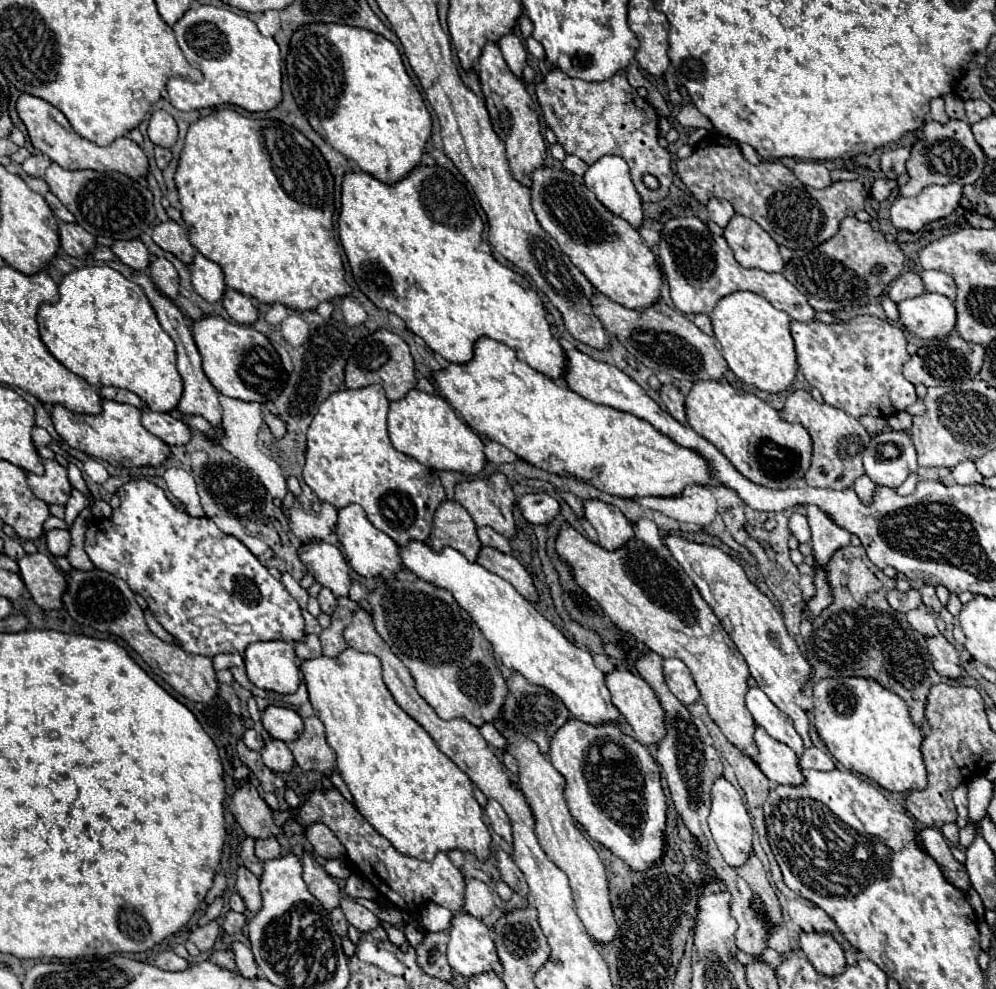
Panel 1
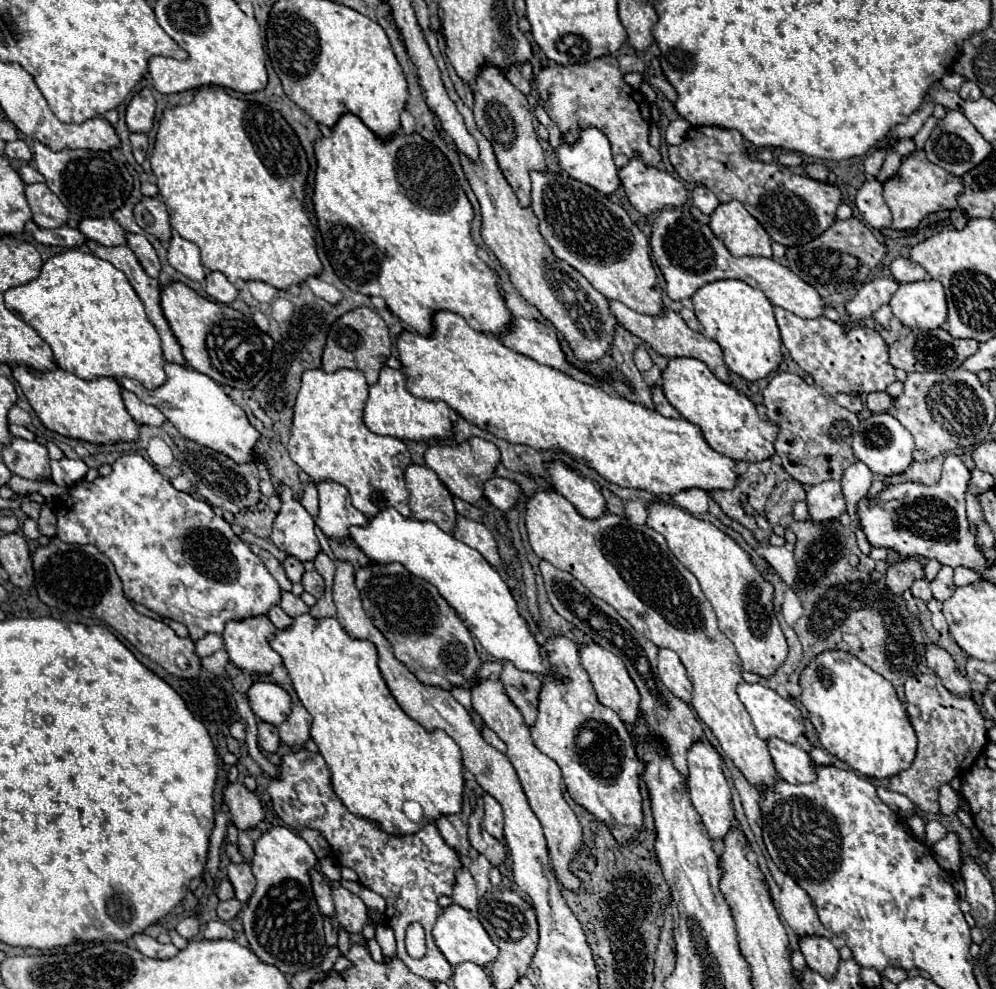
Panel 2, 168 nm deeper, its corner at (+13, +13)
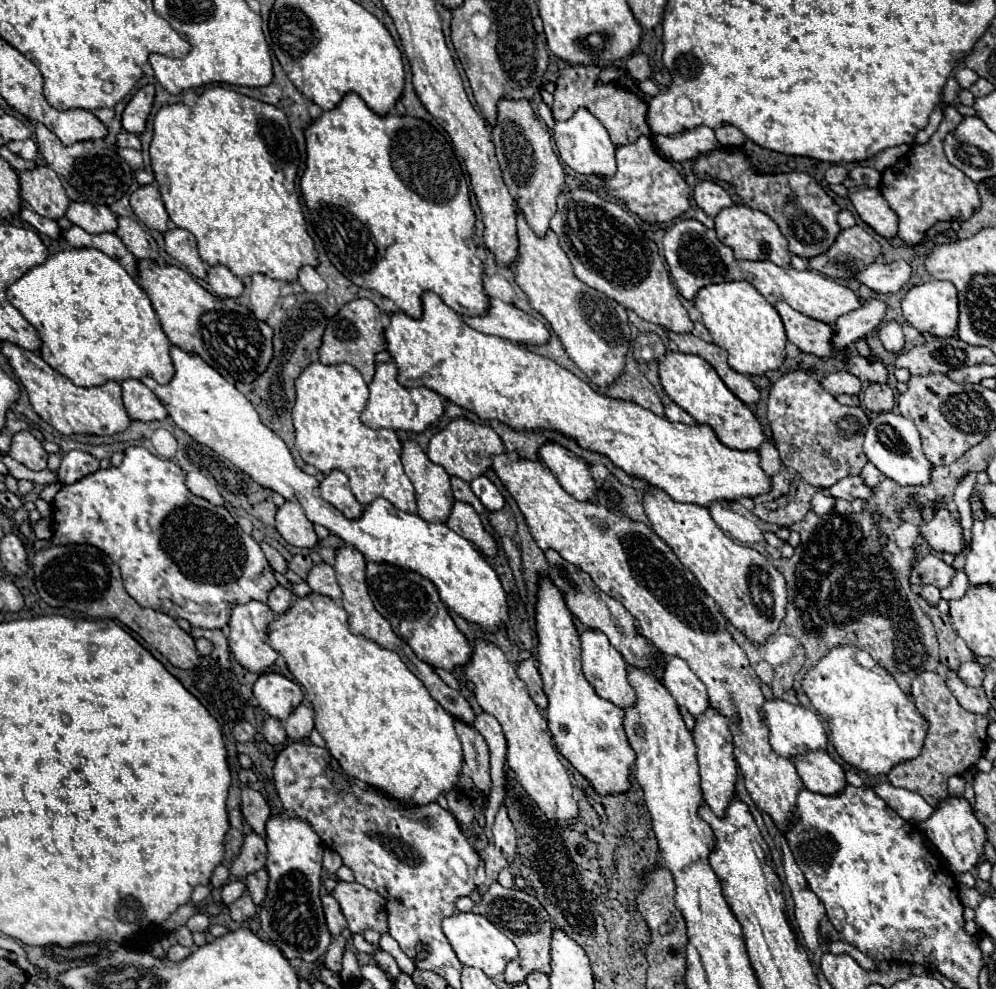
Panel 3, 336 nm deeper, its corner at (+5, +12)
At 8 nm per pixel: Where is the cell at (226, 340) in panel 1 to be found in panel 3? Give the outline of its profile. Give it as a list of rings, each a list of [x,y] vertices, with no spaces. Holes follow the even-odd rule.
[[[138,262],[138,286],[150,296],[152,308],[168,340],[186,352],[202,356],[230,382],[254,382],[272,360],[272,328],[258,320],[246,306],[204,290],[178,266]]]

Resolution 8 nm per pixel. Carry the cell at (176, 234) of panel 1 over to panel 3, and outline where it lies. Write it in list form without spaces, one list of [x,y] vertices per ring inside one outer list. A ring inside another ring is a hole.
[[[156,184],[140,186],[136,192],[130,194],[130,206],[140,222],[144,222],[148,228],[164,232],[168,228],[168,214],[162,202],[162,196],[158,192]]]

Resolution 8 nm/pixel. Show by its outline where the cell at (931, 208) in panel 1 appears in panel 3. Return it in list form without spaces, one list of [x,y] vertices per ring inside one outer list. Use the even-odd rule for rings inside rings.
[[[948,106],[944,120],[940,122],[938,130],[928,138],[928,142],[914,144],[896,164],[892,164],[882,172],[878,188],[888,206],[898,216],[898,236],[910,246],[920,244],[926,230],[932,228],[938,220],[964,222],[972,218],[976,206],[980,206],[976,184],[946,160],[942,148],[946,134],[952,132],[962,122],[962,118],[964,116],[954,106]]]

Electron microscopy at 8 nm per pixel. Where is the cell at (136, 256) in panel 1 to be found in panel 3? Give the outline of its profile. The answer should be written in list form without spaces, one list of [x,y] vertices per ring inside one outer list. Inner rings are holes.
[[[70,202],[66,218],[90,234],[114,232],[118,228],[116,216],[110,212],[108,206],[92,206],[88,202]]]

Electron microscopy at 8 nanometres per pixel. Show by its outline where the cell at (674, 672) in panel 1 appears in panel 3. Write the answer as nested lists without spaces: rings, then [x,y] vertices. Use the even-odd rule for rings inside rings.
[[[668,656],[668,666],[664,672],[664,686],[674,696],[680,708],[686,708],[694,718],[700,716],[710,704],[706,696],[706,686],[688,668],[688,664],[678,656]]]

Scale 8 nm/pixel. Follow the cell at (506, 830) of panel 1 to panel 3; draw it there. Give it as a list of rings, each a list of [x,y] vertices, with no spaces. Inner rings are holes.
[[[500,806],[494,826],[492,826],[492,840],[494,844],[508,856],[508,860],[512,860],[516,856],[516,830],[504,810],[504,806]]]

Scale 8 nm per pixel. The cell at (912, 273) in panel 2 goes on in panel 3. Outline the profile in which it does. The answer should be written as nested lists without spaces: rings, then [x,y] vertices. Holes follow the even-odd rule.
[[[904,260],[890,264],[872,262],[872,266],[864,268],[856,280],[878,294],[896,294],[910,280],[910,266]]]

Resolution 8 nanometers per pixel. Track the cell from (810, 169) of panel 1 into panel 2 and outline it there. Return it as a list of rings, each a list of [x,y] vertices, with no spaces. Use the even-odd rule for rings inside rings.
[[[806,163],[806,165],[802,165],[802,169],[806,171],[808,177],[812,177],[816,181],[826,181],[828,179],[828,167],[824,163]]]

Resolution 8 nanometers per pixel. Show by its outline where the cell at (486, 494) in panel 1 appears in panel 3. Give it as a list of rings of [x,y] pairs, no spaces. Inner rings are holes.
[[[464,416],[452,420],[444,430],[436,432],[432,436],[430,444],[428,444],[428,458],[434,464],[444,466],[444,470],[450,476],[458,476],[466,482],[470,482],[472,478],[480,476],[480,474],[484,474],[492,464],[492,456],[502,454],[502,452],[504,452],[504,444],[502,444],[500,436],[492,430],[492,426],[472,422]]]

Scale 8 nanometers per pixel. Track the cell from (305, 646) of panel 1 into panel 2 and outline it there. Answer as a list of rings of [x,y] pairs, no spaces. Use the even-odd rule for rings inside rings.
[[[274,605],[274,607],[270,609],[268,619],[274,623],[276,629],[288,629],[288,625],[292,625],[292,621],[294,621],[294,619],[292,619],[290,615],[286,615],[278,605]]]

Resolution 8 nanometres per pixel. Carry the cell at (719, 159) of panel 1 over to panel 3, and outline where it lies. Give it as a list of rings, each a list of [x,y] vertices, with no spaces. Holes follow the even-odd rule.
[[[738,148],[738,150],[714,150],[706,156],[698,156],[696,158],[696,164],[694,164],[694,170],[700,172],[700,174],[710,174],[710,176],[716,176],[728,184],[732,184],[736,188],[736,194],[742,198],[742,202],[750,208],[756,208],[764,214],[768,214],[780,228],[780,232],[786,236],[786,240],[790,242],[790,252],[800,256],[800,258],[814,258],[814,256],[820,256],[824,254],[836,240],[838,232],[840,232],[840,226],[836,222],[838,218],[838,204],[822,190],[822,186],[808,174],[802,174],[802,172],[790,172],[790,174],[776,174],[776,176],[768,176],[768,174],[756,174],[752,164],[748,162],[746,154]]]

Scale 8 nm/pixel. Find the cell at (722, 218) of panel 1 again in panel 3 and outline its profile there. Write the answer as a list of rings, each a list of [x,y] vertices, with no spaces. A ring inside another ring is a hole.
[[[702,180],[694,186],[694,200],[710,218],[714,218],[722,208],[734,204],[730,194],[712,180]]]

